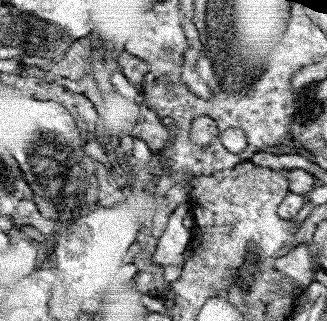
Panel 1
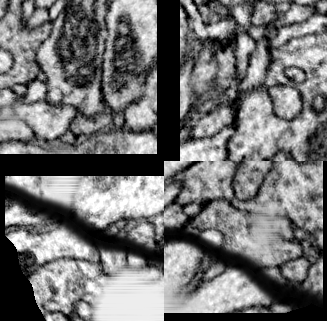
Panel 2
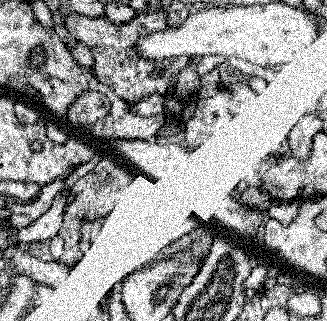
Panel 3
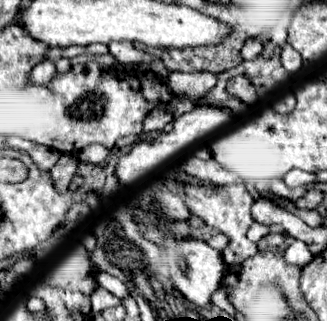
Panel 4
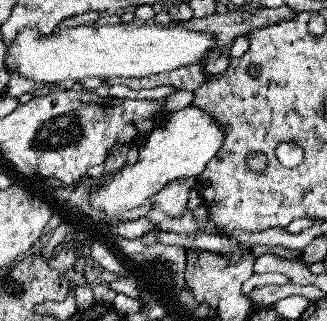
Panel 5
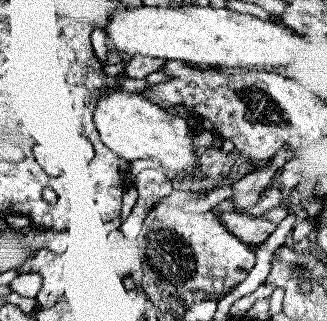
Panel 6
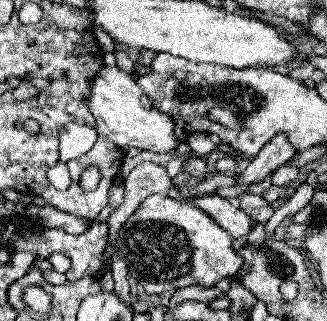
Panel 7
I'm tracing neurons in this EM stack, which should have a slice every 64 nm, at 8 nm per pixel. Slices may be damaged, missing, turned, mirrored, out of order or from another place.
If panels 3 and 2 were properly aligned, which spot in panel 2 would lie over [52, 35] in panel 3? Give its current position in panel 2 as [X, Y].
[303, 222]

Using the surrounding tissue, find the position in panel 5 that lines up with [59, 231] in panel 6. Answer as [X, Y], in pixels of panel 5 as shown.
[247, 241]

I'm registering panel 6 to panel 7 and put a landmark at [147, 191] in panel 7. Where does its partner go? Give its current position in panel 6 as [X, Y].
[153, 199]

